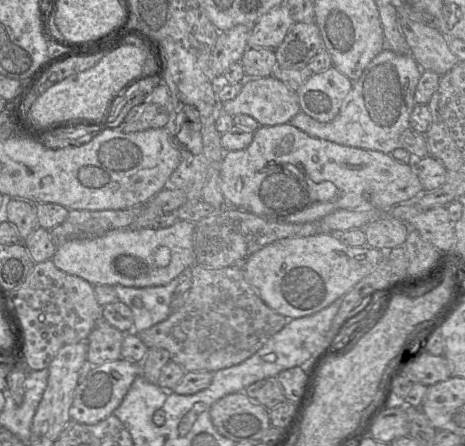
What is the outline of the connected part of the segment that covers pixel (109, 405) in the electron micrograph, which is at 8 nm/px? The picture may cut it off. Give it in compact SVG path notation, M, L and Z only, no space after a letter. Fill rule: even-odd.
M125 358L94 366L75 389L69 412L71 420L85 424L96 424L109 417L121 404L138 375L141 375L141 364Z

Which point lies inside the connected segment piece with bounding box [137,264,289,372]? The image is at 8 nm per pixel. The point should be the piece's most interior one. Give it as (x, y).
(222, 321)

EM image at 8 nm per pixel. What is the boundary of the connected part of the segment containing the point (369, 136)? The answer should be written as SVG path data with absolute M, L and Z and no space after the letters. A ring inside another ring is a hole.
M385 48L366 66L361 76L353 81L350 92L333 120L326 123L318 122L300 110L289 123L312 137L340 145L391 154L401 147L401 135L410 128L410 116L416 106L415 91L422 72L423 70L410 53L397 54Z

